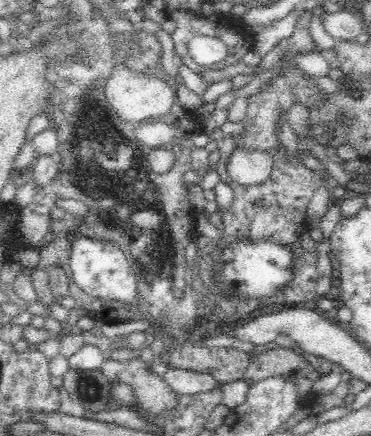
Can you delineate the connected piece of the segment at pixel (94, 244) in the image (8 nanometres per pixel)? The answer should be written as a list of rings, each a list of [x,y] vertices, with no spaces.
[[[74,229],[72,233],[75,233],[75,242],[72,242],[70,248],[69,265],[76,285],[85,294],[102,297],[102,301],[116,299],[116,301],[136,305],[138,303],[138,295],[136,295],[138,279],[136,279],[128,259],[124,257],[124,251],[120,248],[120,244],[103,238],[94,238],[91,235],[82,235],[80,229]]]

